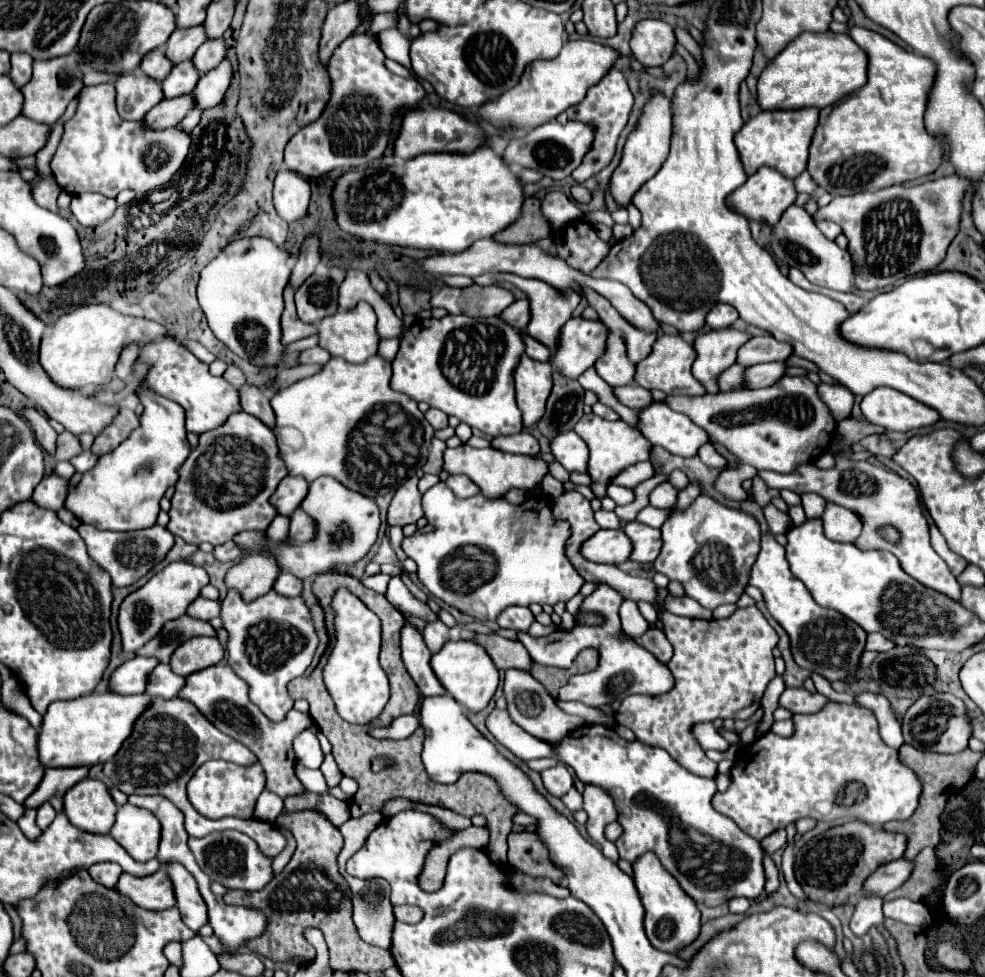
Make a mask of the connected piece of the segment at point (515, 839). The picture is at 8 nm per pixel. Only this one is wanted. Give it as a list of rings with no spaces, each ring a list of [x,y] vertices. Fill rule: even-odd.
[[[510,833],[508,847],[510,863],[522,873],[532,877],[550,877],[556,885],[566,885],[564,873],[560,873],[560,869],[548,863],[548,851],[536,833]]]

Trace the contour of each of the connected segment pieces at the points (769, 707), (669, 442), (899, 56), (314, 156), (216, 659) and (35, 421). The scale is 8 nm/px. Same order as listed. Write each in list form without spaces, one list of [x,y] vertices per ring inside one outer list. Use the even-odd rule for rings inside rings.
[[[774,677],[772,683],[770,683],[770,685],[766,687],[766,691],[764,691],[764,697],[762,697],[762,709],[764,709],[764,715],[761,724],[757,729],[757,737],[769,732],[770,727],[774,722],[774,709],[778,707],[778,699],[780,699],[782,691],[784,691],[784,681],[782,681],[782,677]]]
[[[652,403],[638,413],[638,431],[652,443],[680,457],[694,457],[708,443],[708,433],[694,425],[684,413],[676,413],[662,403]]]
[[[850,27],[848,35],[868,55],[868,81],[850,97],[840,101],[826,117],[820,117],[808,157],[808,173],[812,181],[820,187],[820,191],[830,195],[854,195],[862,191],[878,191],[936,171],[942,161],[942,143],[930,137],[924,129],[924,109],[936,65],[914,51],[900,49],[892,41],[864,27]]]
[[[354,33],[346,41],[340,43],[340,47],[334,51],[334,55],[328,61],[332,95],[324,107],[324,113],[320,115],[320,119],[308,123],[308,127],[302,127],[286,145],[284,165],[290,171],[296,171],[296,173],[308,175],[308,177],[320,177],[334,169],[370,165],[374,159],[384,155],[388,141],[390,141],[390,125],[392,125],[396,113],[402,109],[418,107],[426,97],[424,87],[416,79],[404,79],[404,77],[390,73],[386,69],[384,61],[386,61],[386,55],[382,53],[378,39],[372,37],[370,33]]]
[[[196,637],[196,639],[188,639],[172,653],[170,667],[172,671],[176,671],[176,675],[186,677],[194,671],[220,663],[222,657],[224,657],[224,649],[216,637]]]
[[[24,407],[20,415],[32,427],[32,431],[36,435],[36,441],[52,455],[54,447],[56,447],[56,431],[50,427],[48,417],[44,417],[36,407]]]

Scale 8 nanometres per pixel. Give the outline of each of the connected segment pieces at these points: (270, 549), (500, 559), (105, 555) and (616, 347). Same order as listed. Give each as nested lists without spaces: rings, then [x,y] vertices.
[[[320,477],[312,481],[308,495],[304,497],[304,503],[300,507],[304,513],[310,513],[310,517],[316,519],[316,535],[312,541],[298,543],[298,545],[286,541],[289,532],[289,516],[277,514],[266,530],[268,546],[264,547],[262,553],[272,555],[280,571],[288,571],[298,579],[334,573],[336,565],[346,565],[346,567],[356,565],[360,559],[368,555],[370,547],[376,543],[378,529],[380,529],[376,503],[356,491],[348,491],[332,477]]]
[[[440,481],[422,495],[422,509],[434,531],[406,537],[402,541],[402,549],[410,559],[416,561],[418,579],[434,597],[478,621],[496,621],[506,607],[530,605],[530,601],[540,605],[556,605],[558,601],[568,603],[586,583],[564,555],[570,535],[568,523],[560,523],[560,519],[552,515],[552,505],[542,495],[532,495],[522,505],[512,505],[502,497],[484,499],[484,495],[458,499],[450,487]]]
[[[82,523],[76,531],[84,539],[84,543],[88,547],[88,555],[102,569],[106,569],[110,573],[114,587],[128,587],[128,585],[136,583],[152,567],[156,567],[160,561],[164,561],[168,551],[174,547],[174,535],[170,531],[166,531],[166,527],[160,527],[160,525],[152,525],[152,527],[140,529],[140,531],[114,533],[114,531],[98,531],[96,527]]]
[[[606,331],[606,351],[594,363],[594,369],[610,387],[620,387],[630,385],[634,381],[636,367],[626,357],[624,341],[612,331]]]

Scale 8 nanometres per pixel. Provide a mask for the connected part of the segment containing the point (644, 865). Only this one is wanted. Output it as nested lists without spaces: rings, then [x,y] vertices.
[[[652,851],[640,855],[636,863],[632,863],[634,869],[634,885],[638,889],[640,901],[644,905],[644,929],[650,939],[650,943],[666,953],[674,953],[686,945],[690,945],[698,933],[700,933],[700,909],[696,907],[694,899],[690,895],[684,895],[684,889],[664,871],[662,863],[656,859]]]

